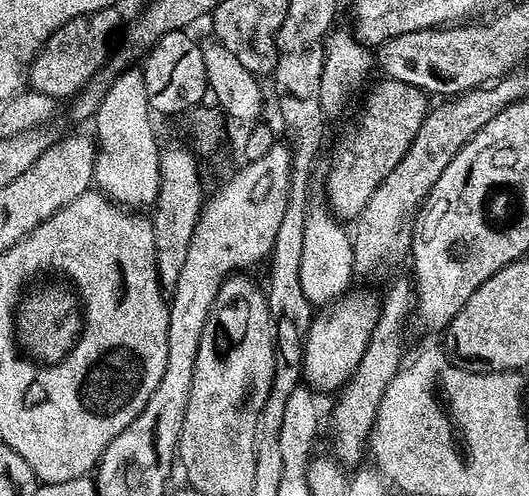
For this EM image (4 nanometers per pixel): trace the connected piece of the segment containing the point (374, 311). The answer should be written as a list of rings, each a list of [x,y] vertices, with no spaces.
[[[350,288],[341,297],[313,315],[313,322],[306,338],[306,349],[303,352],[302,372],[305,381],[315,391],[341,391],[356,372],[364,352],[368,348],[368,340],[372,330],[376,328],[380,302],[377,297],[365,294],[362,290]]]

